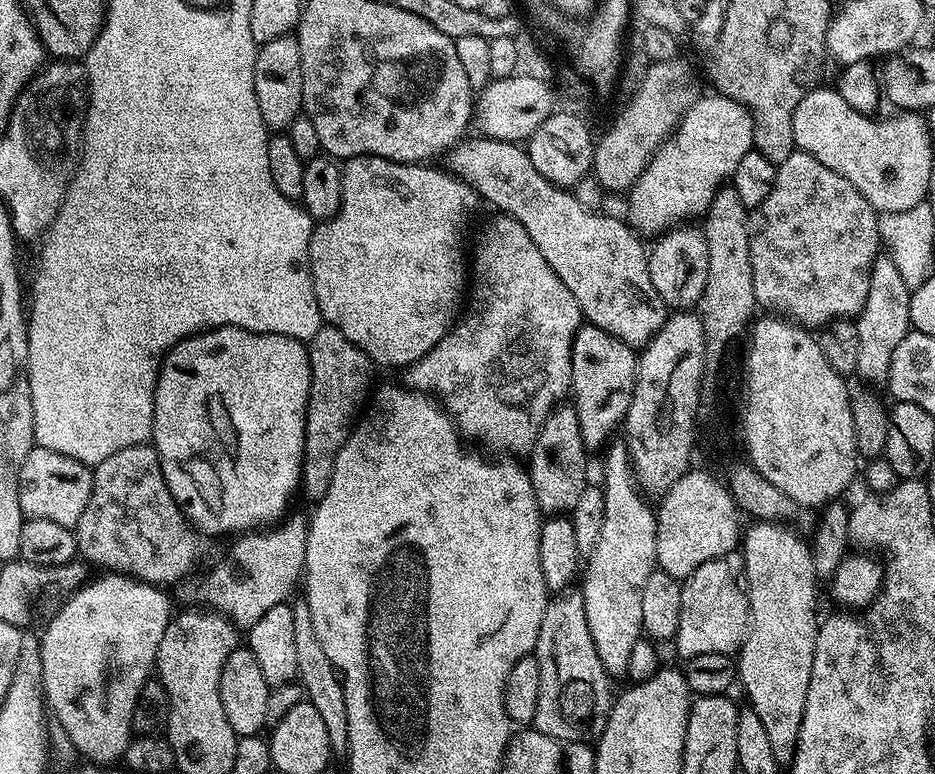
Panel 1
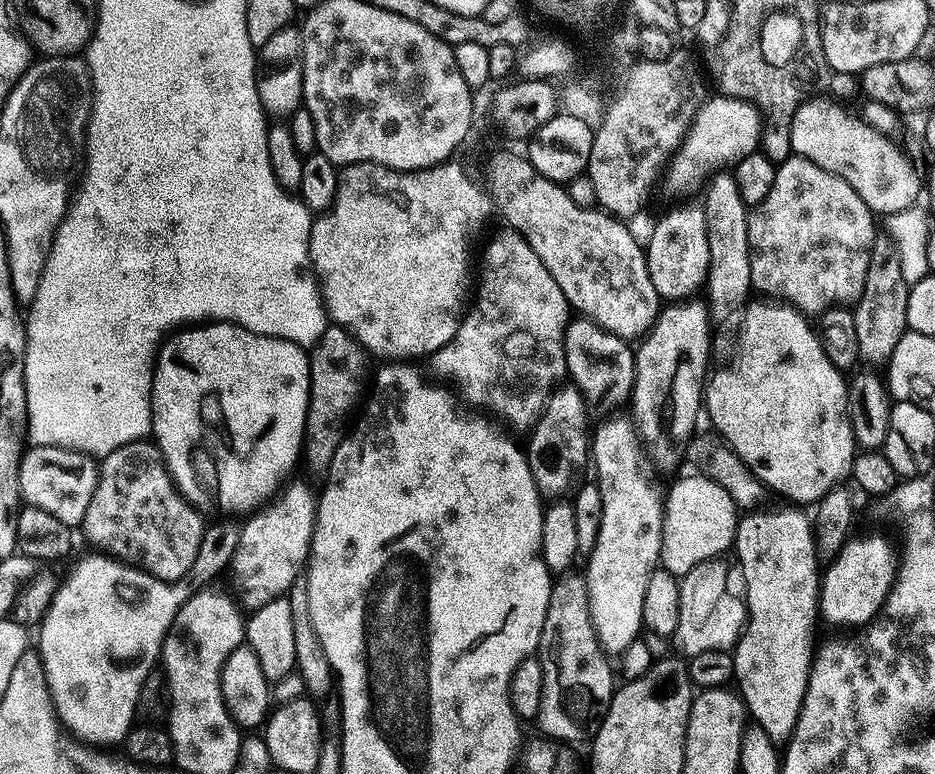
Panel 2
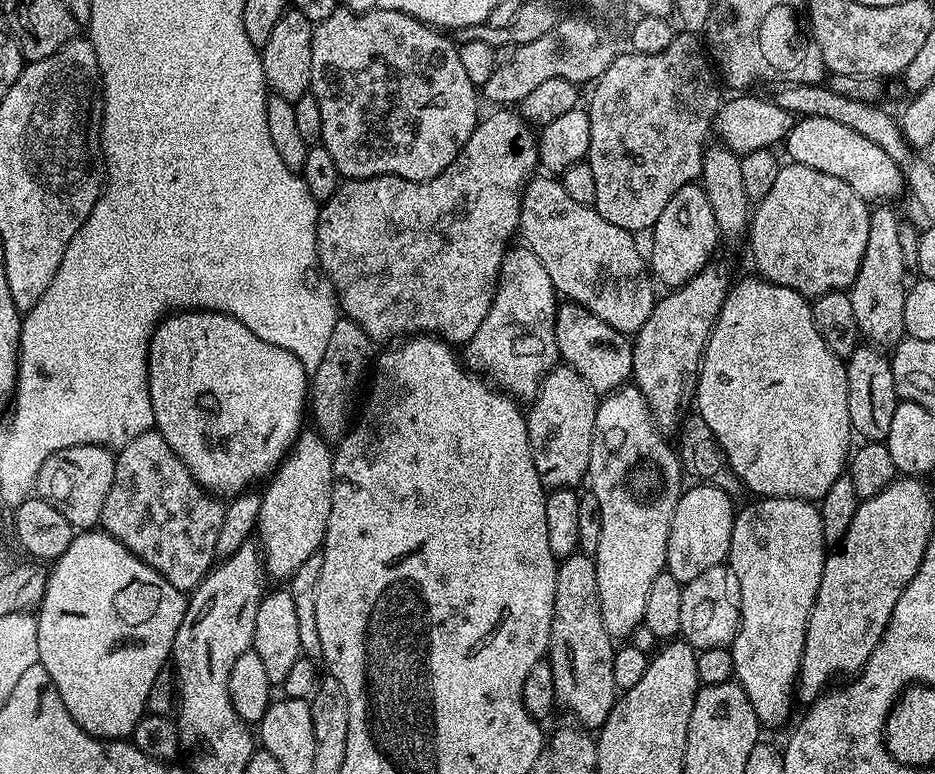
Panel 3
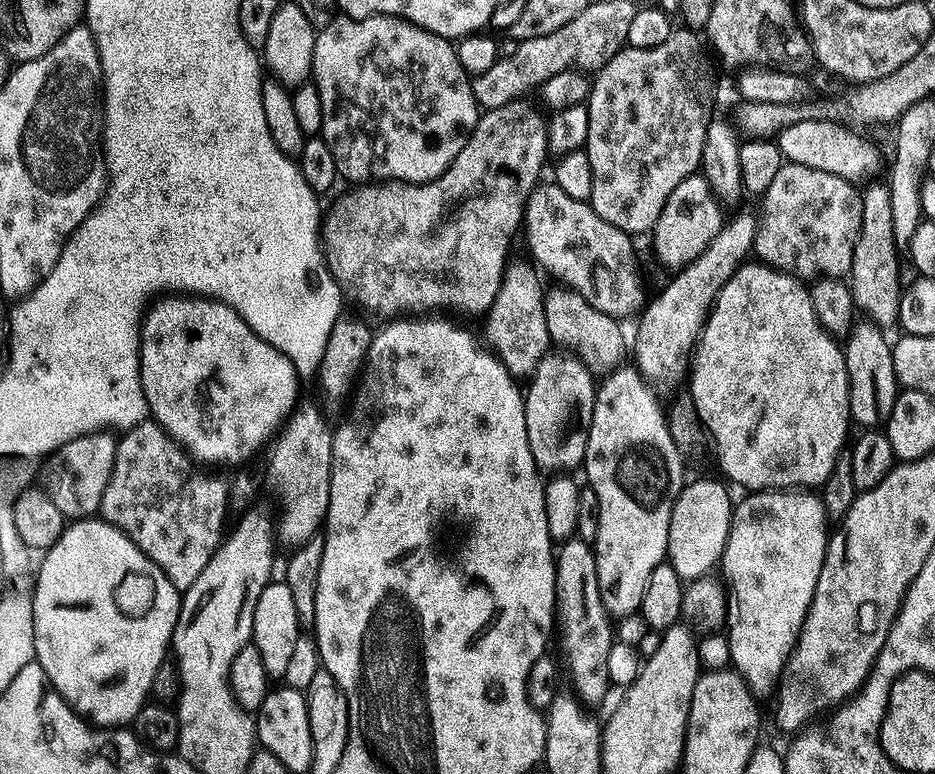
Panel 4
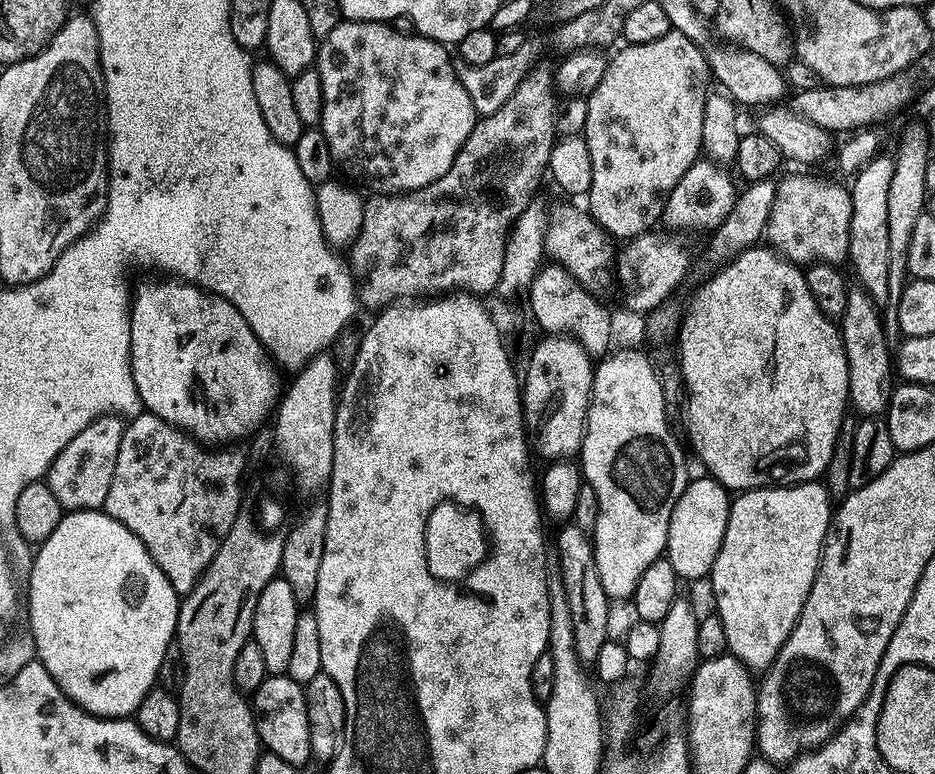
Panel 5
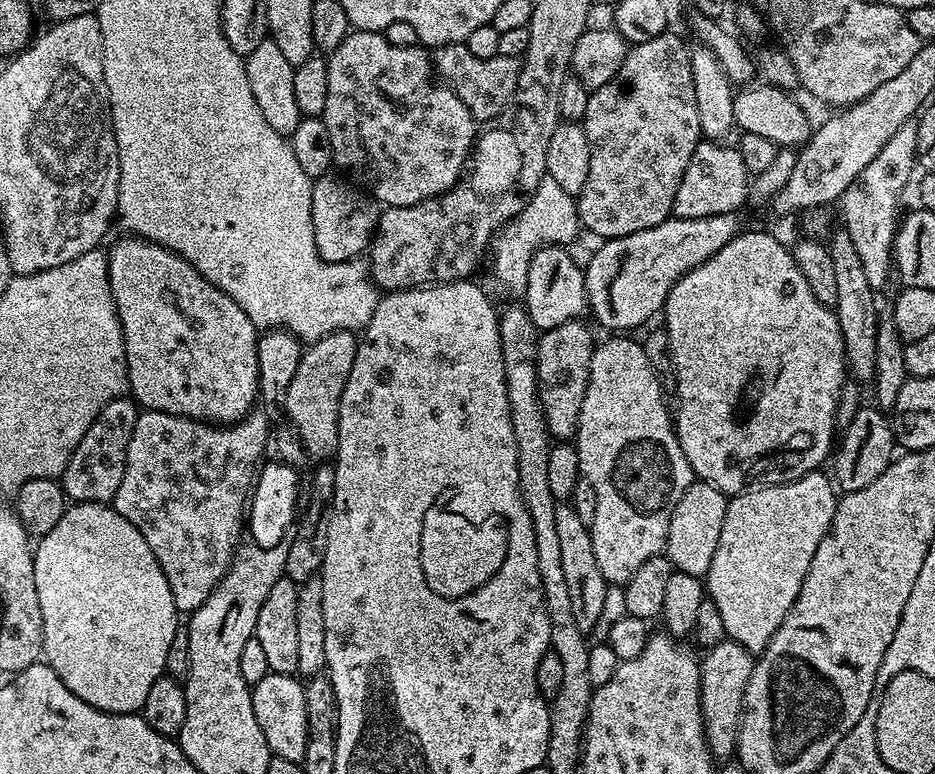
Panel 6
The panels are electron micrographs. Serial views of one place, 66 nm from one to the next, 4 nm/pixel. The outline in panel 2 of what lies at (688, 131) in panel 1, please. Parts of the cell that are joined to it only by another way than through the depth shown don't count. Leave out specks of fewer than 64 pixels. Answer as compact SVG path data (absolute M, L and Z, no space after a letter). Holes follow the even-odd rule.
M716 94L713 100L712 97L705 99L694 118L687 139L670 161L670 176L672 172L673 182L692 184L695 180L703 181L715 170L724 170L736 165L742 158L746 158L746 154L757 151L761 147L765 129L764 116L749 100L739 100L723 94Z

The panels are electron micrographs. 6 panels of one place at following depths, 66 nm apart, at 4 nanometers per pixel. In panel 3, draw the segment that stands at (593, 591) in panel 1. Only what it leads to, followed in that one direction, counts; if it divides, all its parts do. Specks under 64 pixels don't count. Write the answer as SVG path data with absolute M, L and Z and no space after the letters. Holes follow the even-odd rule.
M628 382L607 393L597 403L594 438L590 446L587 487L602 506L602 538L595 554L598 602L602 622L609 636L619 638L628 635L641 625L646 614L646 598L650 594L650 582L665 571L668 563L668 535L674 510L680 501L680 460L667 444L665 433L652 421L648 403L635 383Z

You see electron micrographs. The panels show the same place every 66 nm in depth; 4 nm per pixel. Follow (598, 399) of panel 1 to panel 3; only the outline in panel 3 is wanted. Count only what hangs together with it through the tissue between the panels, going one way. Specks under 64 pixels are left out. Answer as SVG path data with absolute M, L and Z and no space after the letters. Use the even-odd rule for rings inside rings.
M564 302L557 307L556 350L559 359L572 368L592 387L597 394L607 394L621 387L632 375L633 341L614 326L602 322L598 314L586 310L580 304Z

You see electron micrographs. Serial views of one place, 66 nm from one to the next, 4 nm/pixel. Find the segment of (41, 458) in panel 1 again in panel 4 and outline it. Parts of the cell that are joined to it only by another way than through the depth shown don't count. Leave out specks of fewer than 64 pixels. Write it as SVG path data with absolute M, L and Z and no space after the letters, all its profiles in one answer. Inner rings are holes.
M101 430L91 432L85 436L74 438L66 442L57 452L47 457L48 484L46 491L62 510L62 514L72 522L92 518L100 511L102 494L106 494L106 486L110 482L110 474L114 470L114 458L116 457L117 437L111 431Z

